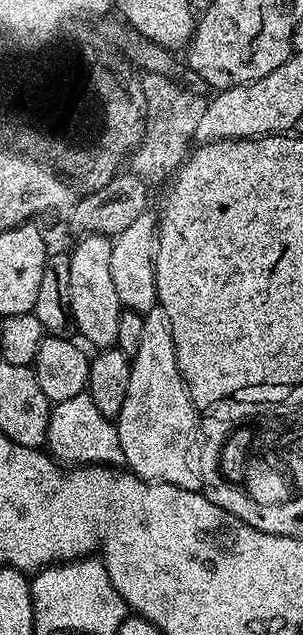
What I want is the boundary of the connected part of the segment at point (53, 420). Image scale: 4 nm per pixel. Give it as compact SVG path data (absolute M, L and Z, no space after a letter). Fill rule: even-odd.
M87 392L72 395L72 399L64 399L51 408L50 422L46 432L46 445L49 452L59 462L69 463L74 467L79 465L113 465L118 467L123 464L118 426L111 418L100 415L96 403L92 403L90 394Z

